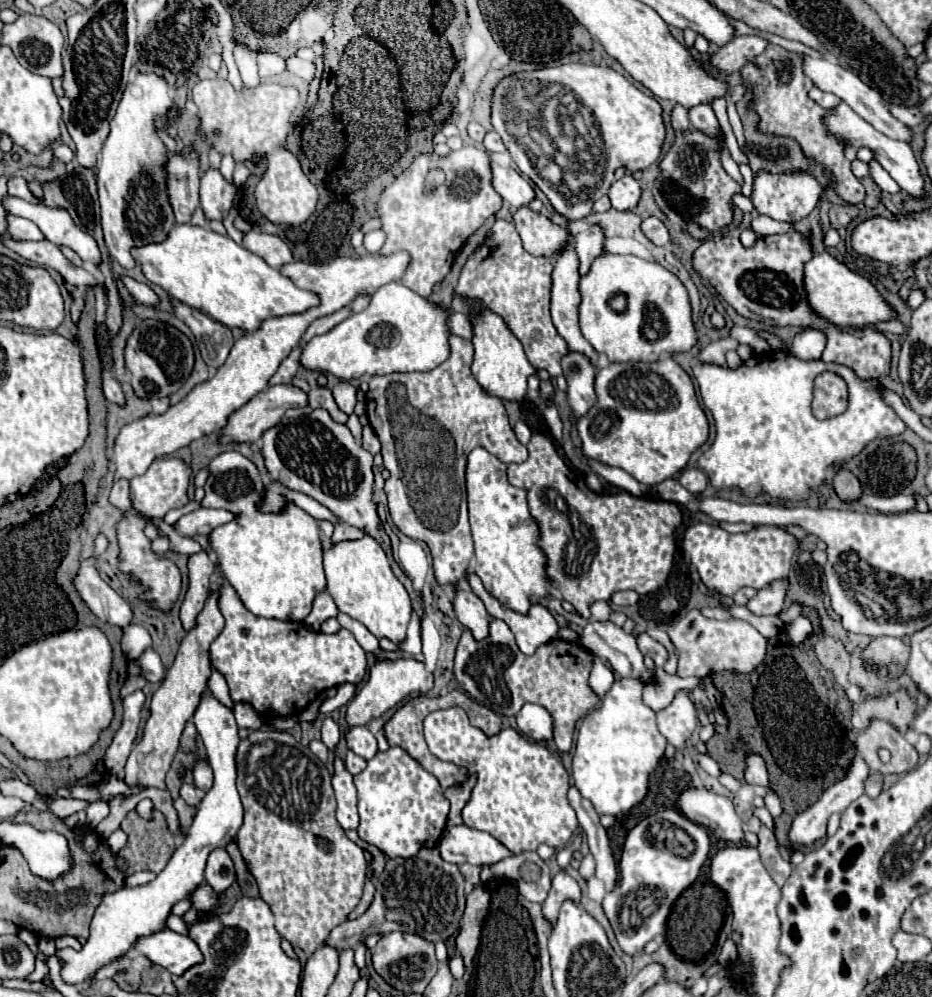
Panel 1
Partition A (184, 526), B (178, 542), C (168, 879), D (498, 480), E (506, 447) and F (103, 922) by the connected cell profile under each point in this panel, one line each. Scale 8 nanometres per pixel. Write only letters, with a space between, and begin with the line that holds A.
A
B
C F
D
E

